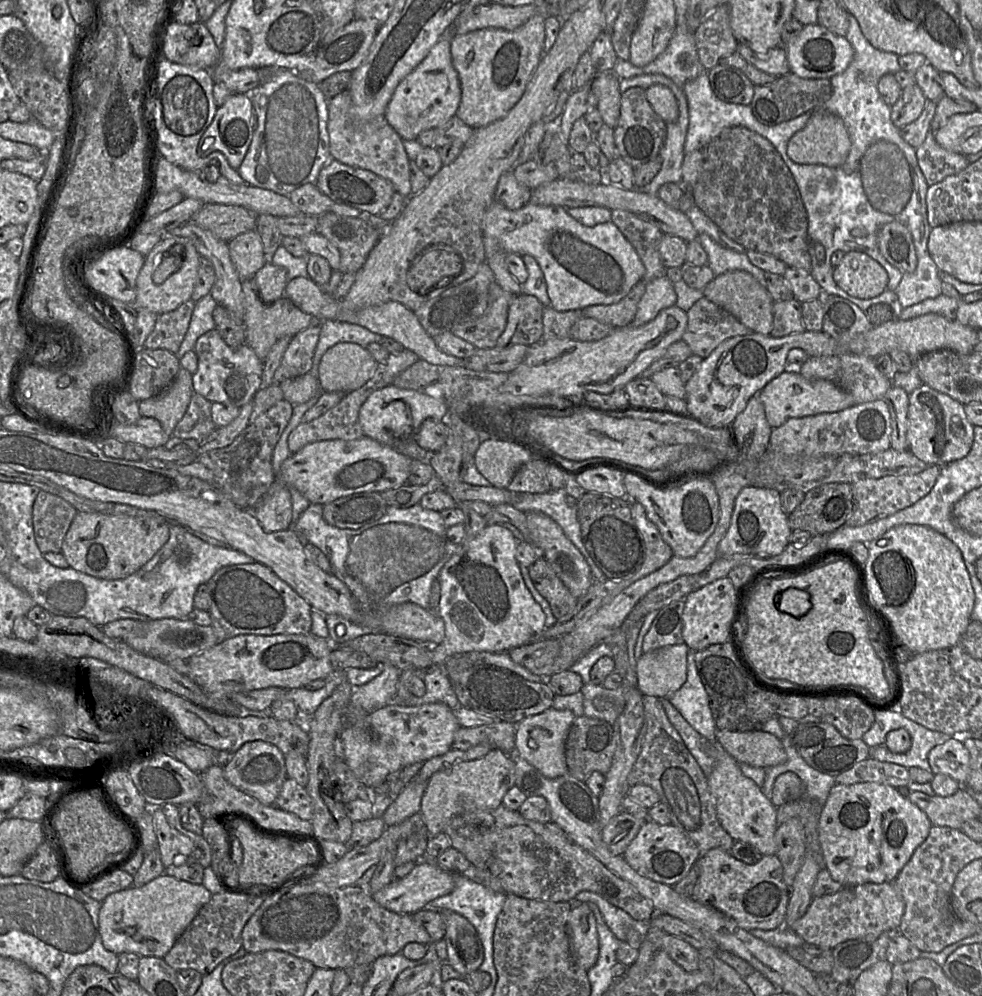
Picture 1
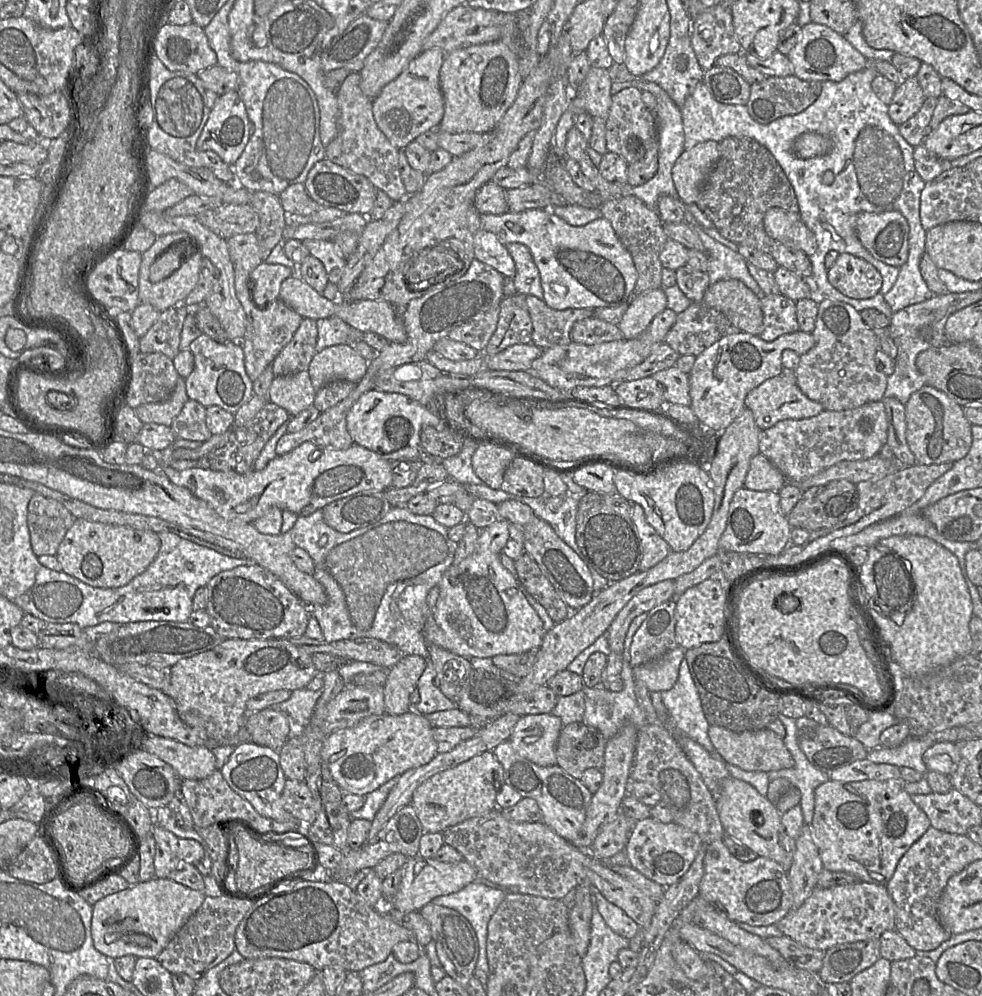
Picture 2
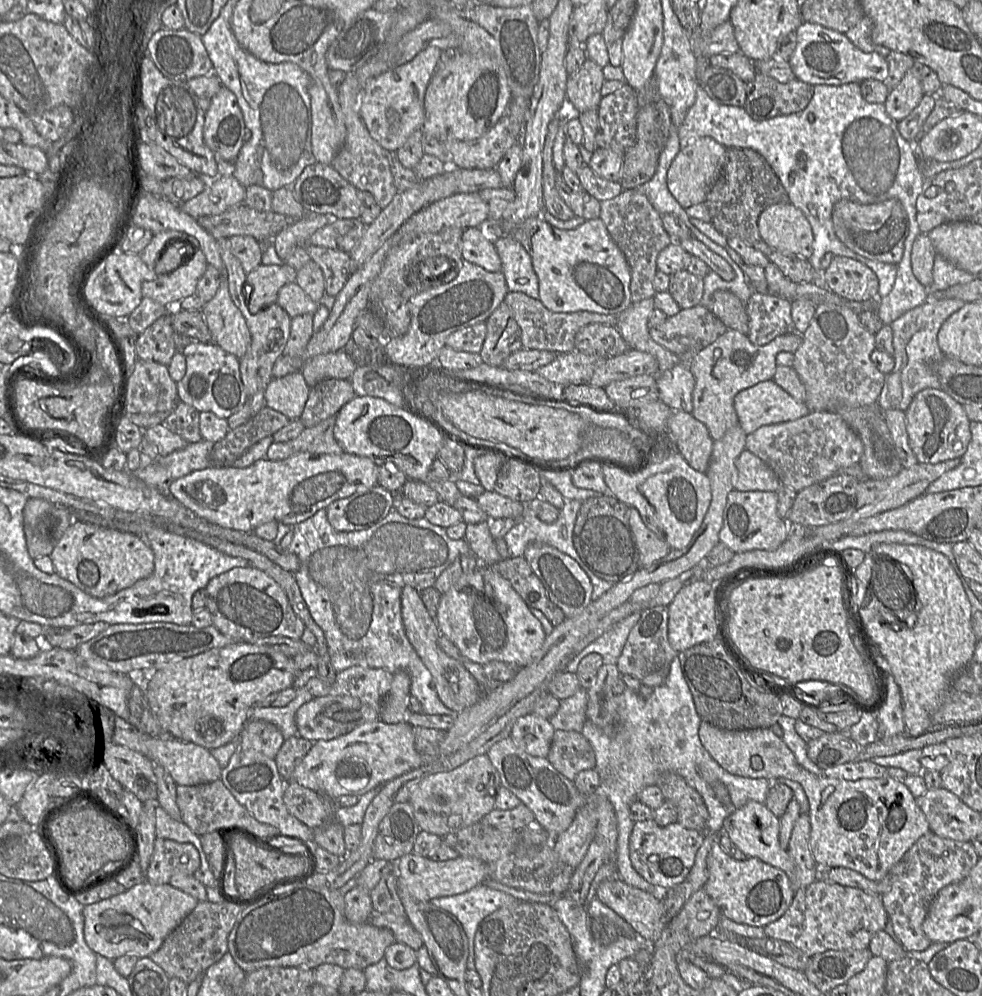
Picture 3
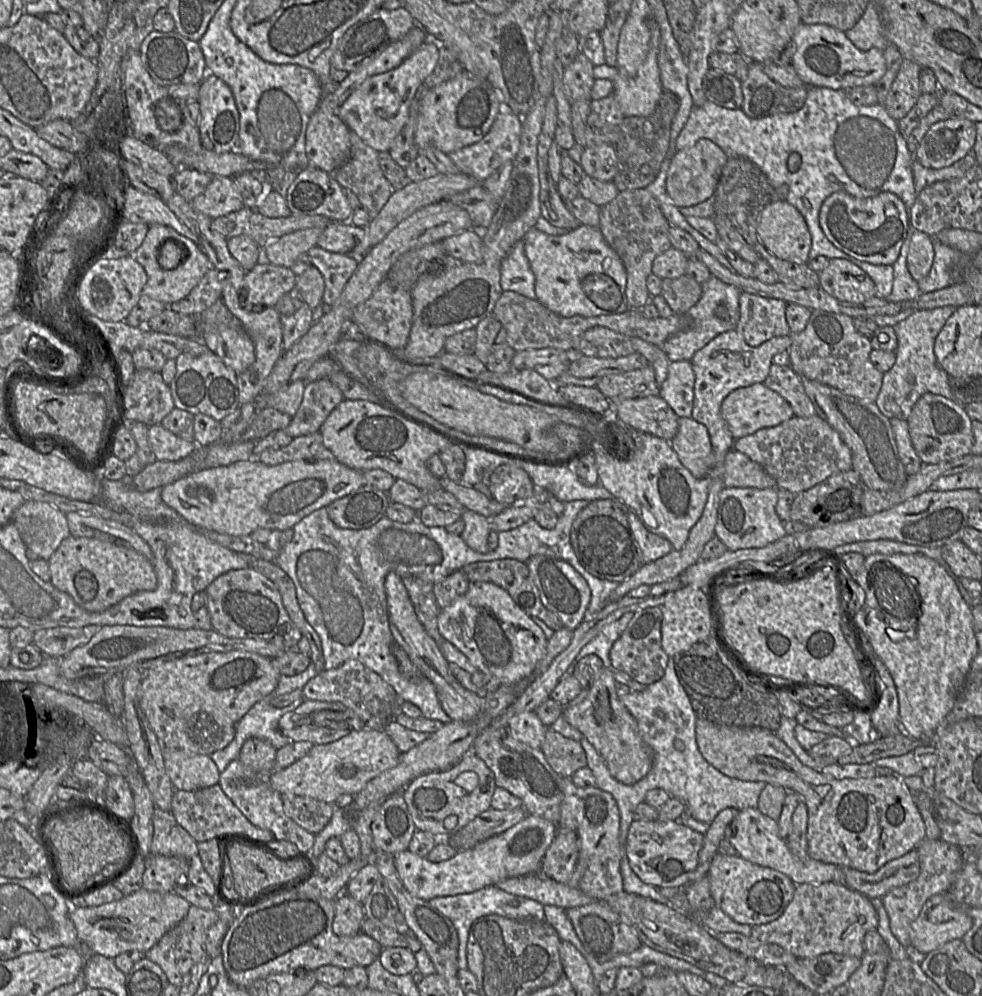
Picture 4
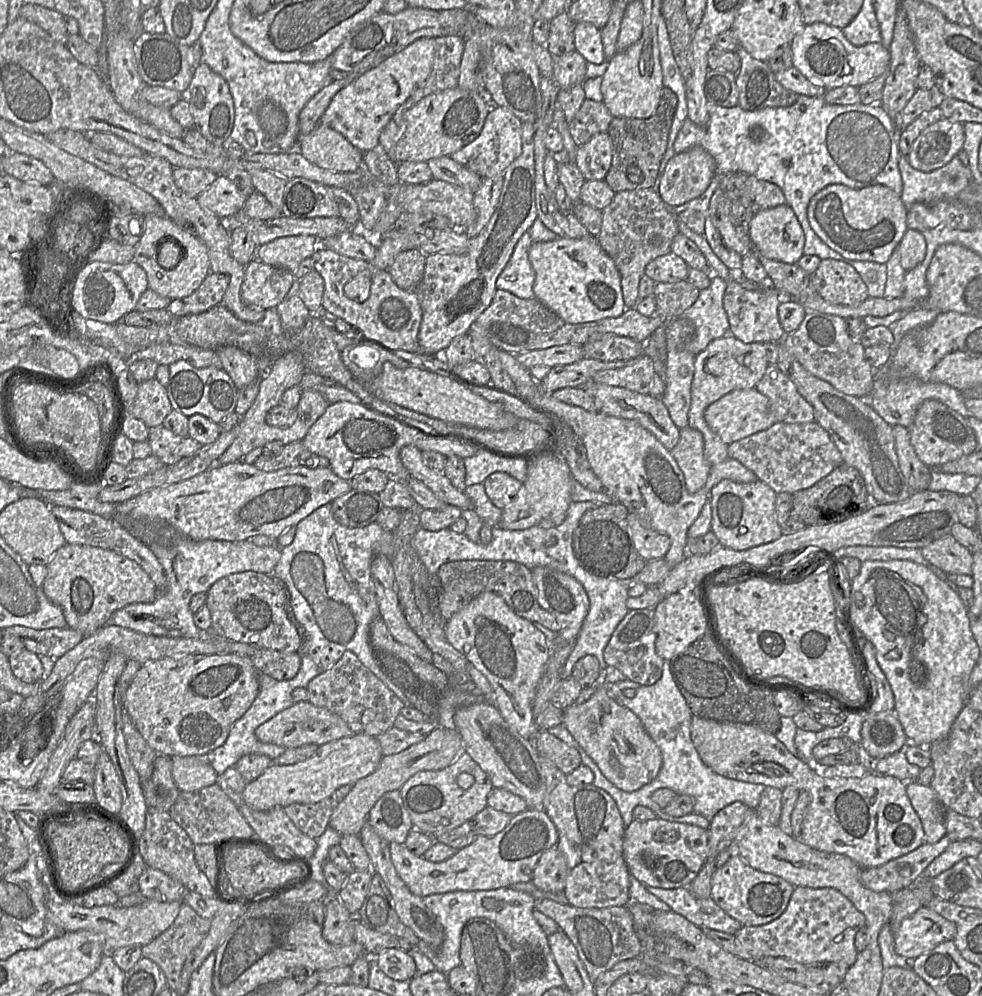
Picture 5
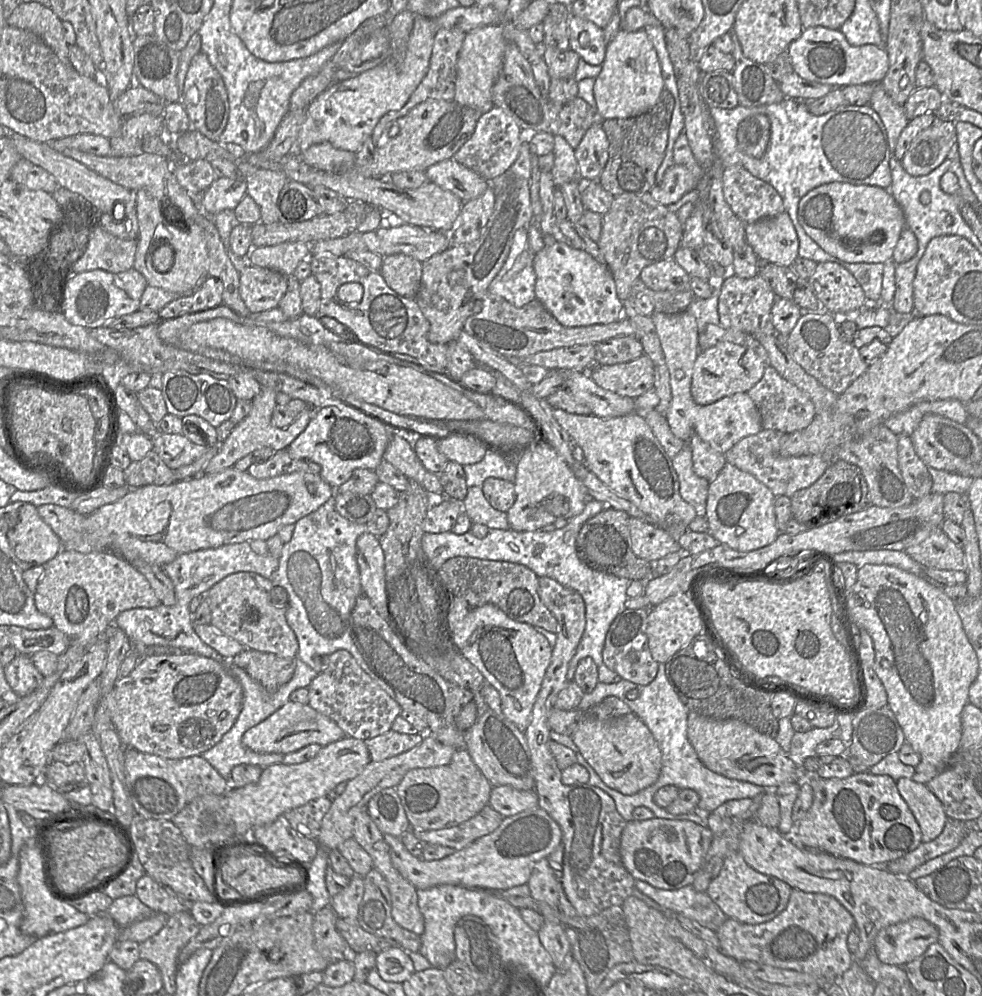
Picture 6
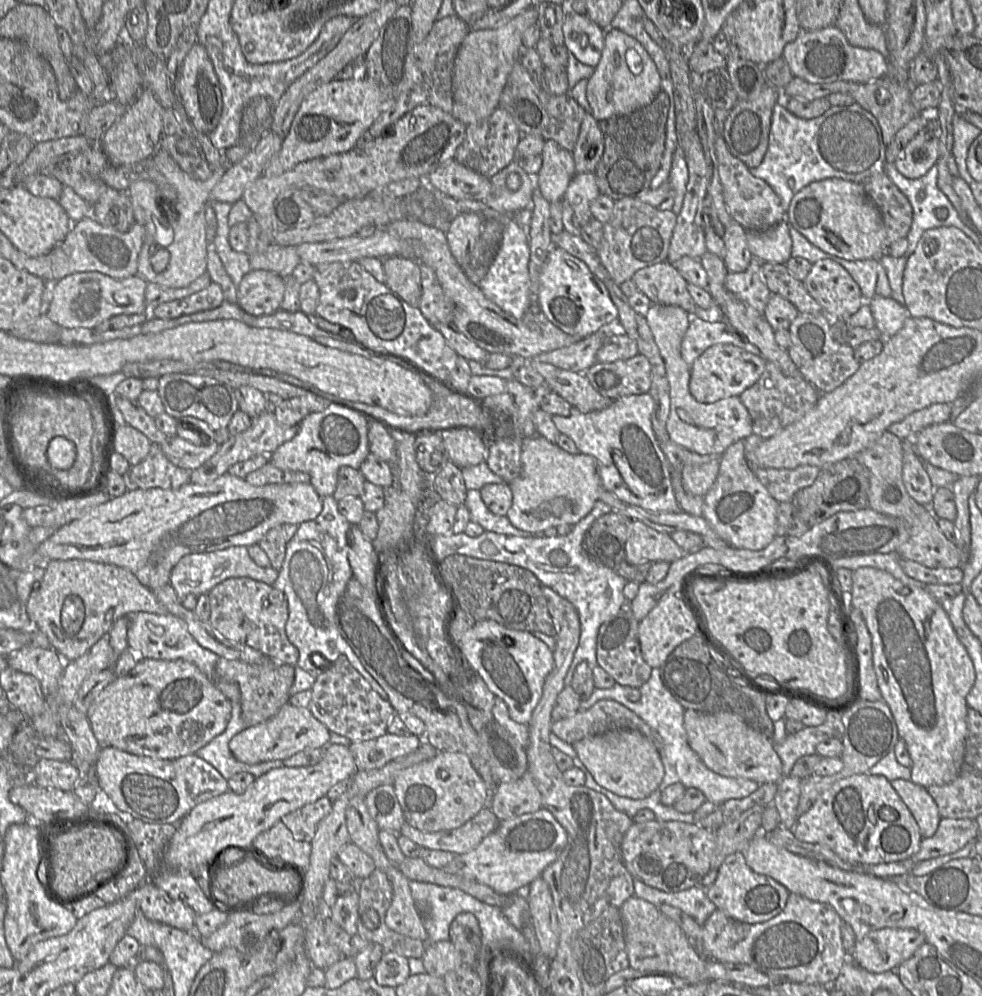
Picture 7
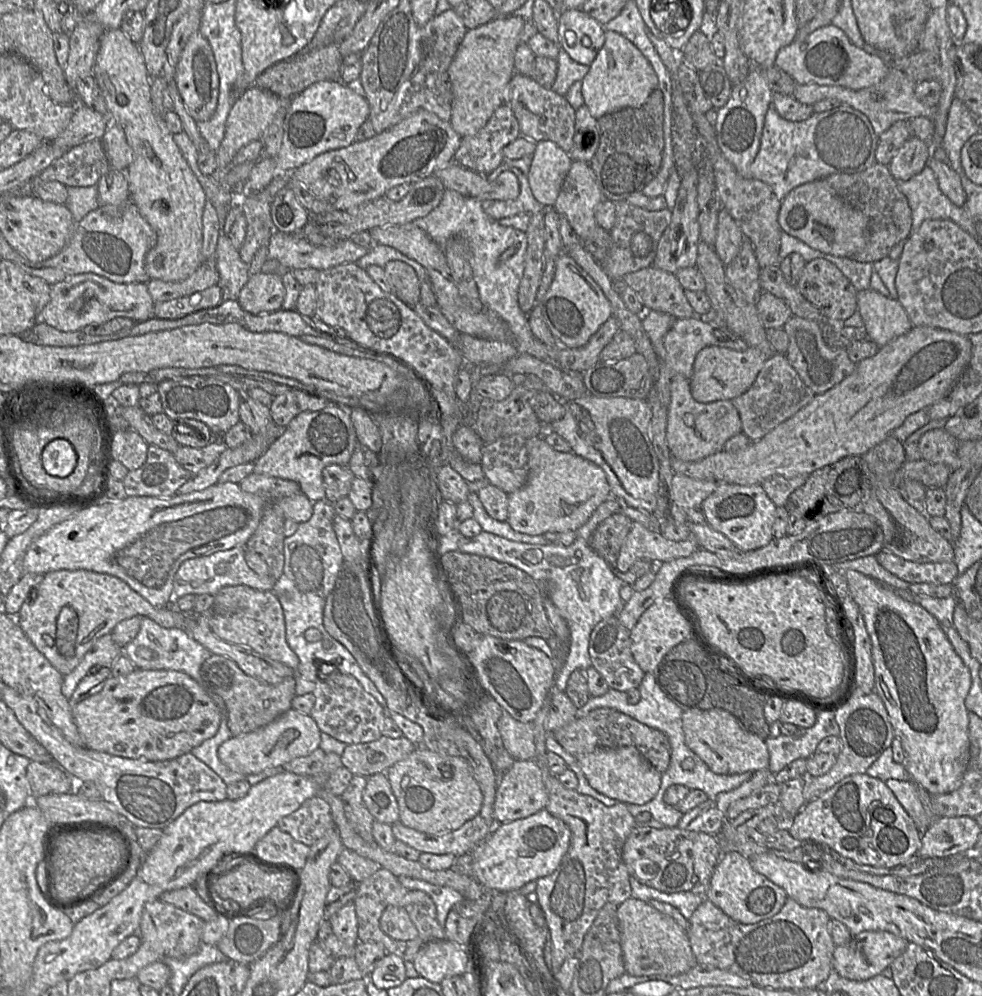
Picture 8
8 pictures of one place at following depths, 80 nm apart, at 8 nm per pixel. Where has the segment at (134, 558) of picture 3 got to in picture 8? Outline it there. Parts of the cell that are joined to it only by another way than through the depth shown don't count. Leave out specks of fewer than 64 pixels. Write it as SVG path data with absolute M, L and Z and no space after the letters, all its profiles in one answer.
M63 569L44 574L41 583L30 590L29 596L17 613L17 622L32 644L65 676L79 665L84 655L100 637L110 633L120 621L132 616L146 616L162 627L188 631L198 625L209 625L211 610L196 614L173 611L170 607L156 607L116 576L85 569Z

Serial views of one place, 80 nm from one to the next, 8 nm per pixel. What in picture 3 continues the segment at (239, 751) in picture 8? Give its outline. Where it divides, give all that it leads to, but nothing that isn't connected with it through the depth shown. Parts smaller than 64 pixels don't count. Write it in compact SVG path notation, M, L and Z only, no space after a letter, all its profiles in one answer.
M328 695L313 698L303 704L296 712L295 724L300 737L316 742L340 737L366 722L372 722L379 718L379 709L375 709L357 698L346 695Z

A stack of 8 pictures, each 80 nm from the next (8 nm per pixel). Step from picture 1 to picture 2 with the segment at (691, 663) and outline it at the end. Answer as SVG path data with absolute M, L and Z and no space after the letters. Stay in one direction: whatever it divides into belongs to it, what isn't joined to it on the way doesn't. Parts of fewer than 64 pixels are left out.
M685 659L680 664L677 682L672 689L662 692L661 697L673 727L703 746L713 758L723 760L709 738L710 725Z

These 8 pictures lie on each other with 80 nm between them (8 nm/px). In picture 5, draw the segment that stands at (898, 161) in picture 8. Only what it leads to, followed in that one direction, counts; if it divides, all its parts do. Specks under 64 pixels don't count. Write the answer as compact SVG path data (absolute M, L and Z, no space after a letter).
M941 119L921 132L906 157L914 169L932 172L963 150L964 140L963 123Z

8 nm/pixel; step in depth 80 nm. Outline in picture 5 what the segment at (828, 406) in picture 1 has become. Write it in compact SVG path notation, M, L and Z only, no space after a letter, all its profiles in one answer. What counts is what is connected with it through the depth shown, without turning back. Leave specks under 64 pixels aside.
M755 388L735 390L724 395L706 408L704 419L710 429L727 445L768 429L776 423L768 398Z

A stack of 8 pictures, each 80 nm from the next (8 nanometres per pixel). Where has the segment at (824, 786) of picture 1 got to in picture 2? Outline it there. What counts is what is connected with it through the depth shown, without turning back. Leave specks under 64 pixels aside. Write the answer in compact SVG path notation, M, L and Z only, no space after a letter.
M779 714L778 719L785 728L785 747L792 755L795 765L790 769L773 771L768 774L769 781L778 778L787 779L801 794L800 807L804 824L811 825L814 816L815 790L821 784L830 780L829 773L814 767L798 746L796 723L794 719Z

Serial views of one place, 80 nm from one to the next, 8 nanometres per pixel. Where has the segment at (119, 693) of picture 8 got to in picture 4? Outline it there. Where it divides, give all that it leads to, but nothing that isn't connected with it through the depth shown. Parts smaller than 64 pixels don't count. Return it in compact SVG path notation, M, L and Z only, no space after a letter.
M245 651L207 652L185 656L161 664L153 664L143 670L140 705L162 745L162 755L163 749L210 755L225 748L235 736L238 721L256 702L275 690L281 676L272 665L270 658Z

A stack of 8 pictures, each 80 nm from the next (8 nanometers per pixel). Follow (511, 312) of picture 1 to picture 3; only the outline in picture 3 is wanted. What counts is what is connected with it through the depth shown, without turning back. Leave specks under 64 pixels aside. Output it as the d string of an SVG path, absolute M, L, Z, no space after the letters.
M501 303L486 319L486 336L478 353L482 362L502 367L506 358L522 348L521 331L509 307Z

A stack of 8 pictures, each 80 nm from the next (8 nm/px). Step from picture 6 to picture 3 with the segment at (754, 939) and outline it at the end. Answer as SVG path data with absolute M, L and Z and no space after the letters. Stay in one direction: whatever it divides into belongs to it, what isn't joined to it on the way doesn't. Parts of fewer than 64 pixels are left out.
M817 879L809 886L795 890L793 901L784 915L763 928L765 936L788 942L809 957L829 950L866 949L872 937L877 932L884 931L888 923L888 914L881 896L867 893L859 888L845 887L823 879Z

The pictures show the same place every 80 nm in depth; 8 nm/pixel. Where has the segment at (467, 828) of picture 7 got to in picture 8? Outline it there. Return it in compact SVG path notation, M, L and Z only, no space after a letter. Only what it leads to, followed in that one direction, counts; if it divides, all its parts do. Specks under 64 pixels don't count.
M479 814L466 821L460 828L441 834L427 834L403 825L400 821L391 825L396 840L402 841L421 853L448 854L456 857L472 852L482 844L491 833L490 825Z

